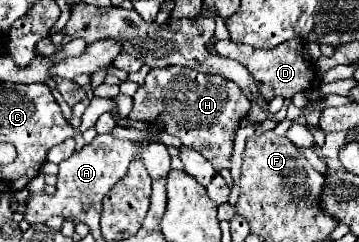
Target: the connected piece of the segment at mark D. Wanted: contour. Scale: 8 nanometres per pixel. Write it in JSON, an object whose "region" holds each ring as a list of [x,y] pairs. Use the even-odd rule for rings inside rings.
{"region":[[[219,40],[215,42],[215,50],[221,56],[233,58],[241,64],[245,64],[249,68],[249,72],[253,72],[255,80],[259,82],[259,92],[263,98],[273,100],[275,96],[283,96],[283,98],[291,98],[297,92],[307,92],[313,86],[315,80],[315,68],[309,60],[305,60],[299,50],[301,50],[303,42],[301,40],[289,40],[289,44],[279,44],[273,50],[259,50],[253,46],[245,46],[245,44],[235,44],[231,40]]]}

